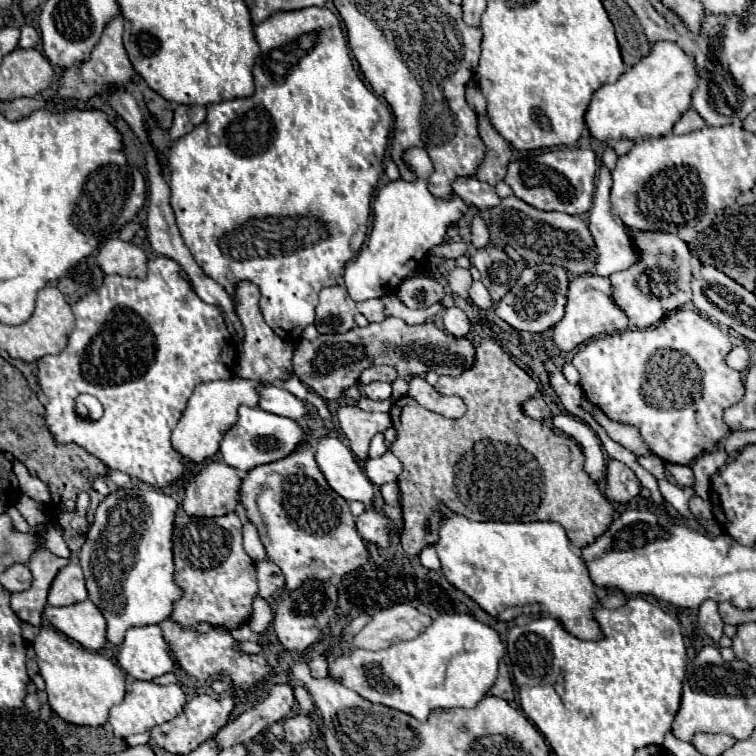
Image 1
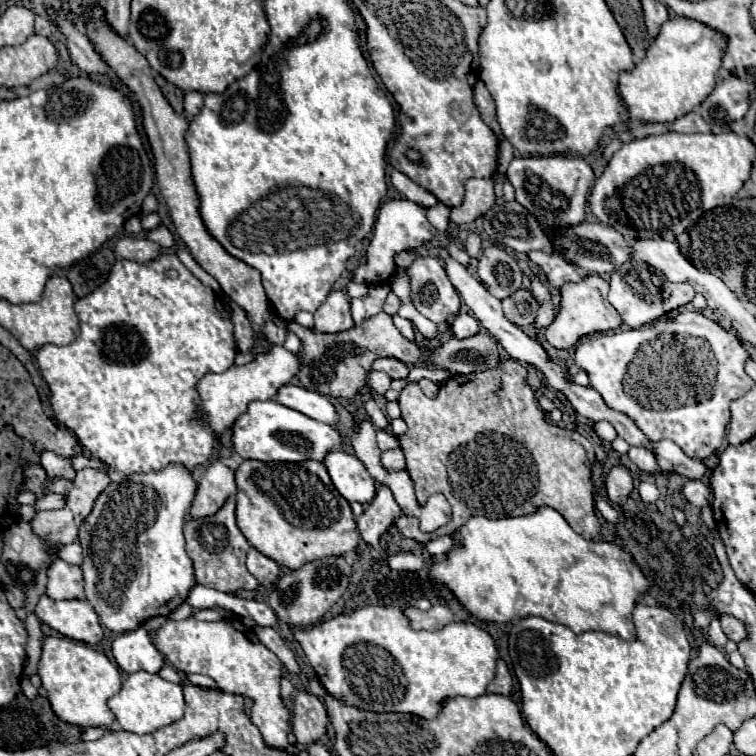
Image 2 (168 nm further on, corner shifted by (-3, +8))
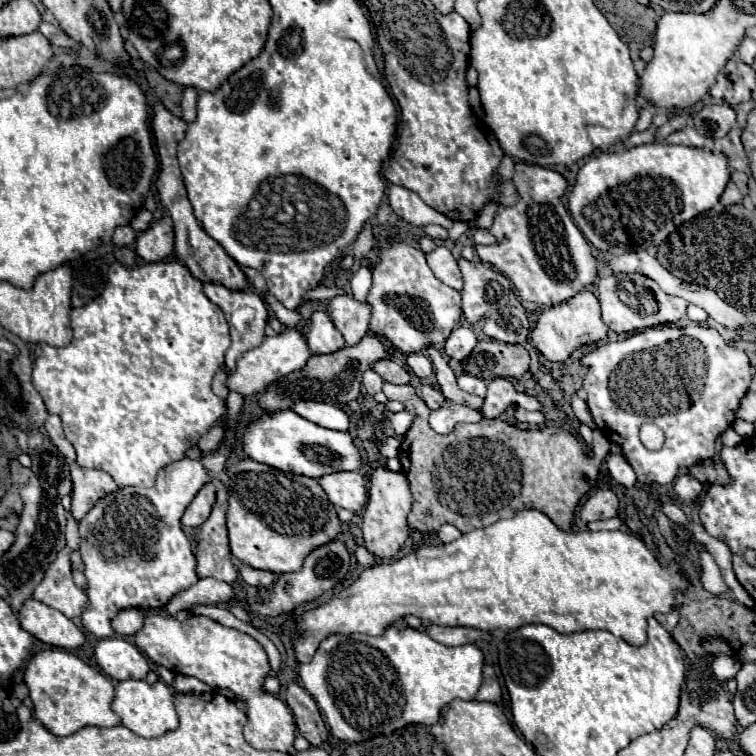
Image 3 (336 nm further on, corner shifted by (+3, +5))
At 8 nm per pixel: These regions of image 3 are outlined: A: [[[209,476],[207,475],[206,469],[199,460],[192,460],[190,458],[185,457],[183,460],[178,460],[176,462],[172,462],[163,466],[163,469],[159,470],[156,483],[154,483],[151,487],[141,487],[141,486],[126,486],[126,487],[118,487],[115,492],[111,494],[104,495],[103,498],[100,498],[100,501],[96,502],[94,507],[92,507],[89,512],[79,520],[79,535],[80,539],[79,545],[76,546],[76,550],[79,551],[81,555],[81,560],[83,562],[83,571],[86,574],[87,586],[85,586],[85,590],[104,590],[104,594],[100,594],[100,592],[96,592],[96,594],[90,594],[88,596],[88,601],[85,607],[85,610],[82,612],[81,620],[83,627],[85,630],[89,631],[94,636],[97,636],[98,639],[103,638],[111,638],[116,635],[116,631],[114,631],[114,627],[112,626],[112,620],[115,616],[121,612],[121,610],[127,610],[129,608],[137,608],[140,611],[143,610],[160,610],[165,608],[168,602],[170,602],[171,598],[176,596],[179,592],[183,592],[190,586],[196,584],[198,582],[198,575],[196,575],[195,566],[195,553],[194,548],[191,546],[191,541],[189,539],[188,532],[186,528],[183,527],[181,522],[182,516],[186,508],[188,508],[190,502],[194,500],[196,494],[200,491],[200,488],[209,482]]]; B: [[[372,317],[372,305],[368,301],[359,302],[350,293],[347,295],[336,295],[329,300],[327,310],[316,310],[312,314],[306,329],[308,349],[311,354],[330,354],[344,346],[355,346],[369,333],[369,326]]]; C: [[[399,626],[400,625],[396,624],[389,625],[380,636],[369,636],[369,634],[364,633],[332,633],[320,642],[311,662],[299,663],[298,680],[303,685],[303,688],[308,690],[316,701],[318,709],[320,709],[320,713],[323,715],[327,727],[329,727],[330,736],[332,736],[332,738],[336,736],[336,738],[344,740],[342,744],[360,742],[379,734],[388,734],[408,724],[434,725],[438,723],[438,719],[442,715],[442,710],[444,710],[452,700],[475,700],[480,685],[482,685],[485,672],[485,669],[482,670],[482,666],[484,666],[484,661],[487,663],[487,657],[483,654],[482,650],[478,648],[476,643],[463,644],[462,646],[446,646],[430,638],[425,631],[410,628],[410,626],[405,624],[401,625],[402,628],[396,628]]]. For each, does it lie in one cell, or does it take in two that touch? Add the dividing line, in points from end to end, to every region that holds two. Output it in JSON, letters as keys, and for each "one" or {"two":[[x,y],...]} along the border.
{"A":"one","B":{"two":[[327,310],[336,328],[346,345]]},"C":"one"}

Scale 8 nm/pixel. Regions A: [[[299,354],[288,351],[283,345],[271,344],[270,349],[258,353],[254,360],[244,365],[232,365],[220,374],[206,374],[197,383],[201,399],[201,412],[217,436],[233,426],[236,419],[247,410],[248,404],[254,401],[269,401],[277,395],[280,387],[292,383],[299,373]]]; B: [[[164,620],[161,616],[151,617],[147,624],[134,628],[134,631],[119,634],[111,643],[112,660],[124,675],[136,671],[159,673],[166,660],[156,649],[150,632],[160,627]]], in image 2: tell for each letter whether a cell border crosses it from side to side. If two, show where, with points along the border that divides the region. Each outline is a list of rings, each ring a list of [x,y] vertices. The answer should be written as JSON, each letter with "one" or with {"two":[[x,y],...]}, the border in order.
{"A":"one","B":"one"}

